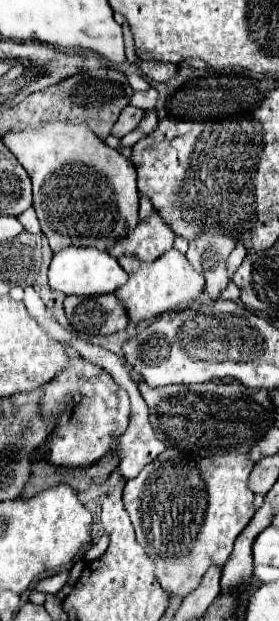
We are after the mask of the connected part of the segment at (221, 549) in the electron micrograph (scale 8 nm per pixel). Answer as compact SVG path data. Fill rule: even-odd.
M165 449L123 491L137 541L157 565L157 579L173 597L185 597L201 583L209 565L225 565L237 535L253 519L253 491L247 487L253 469L249 453L223 457L187 457L179 449Z

